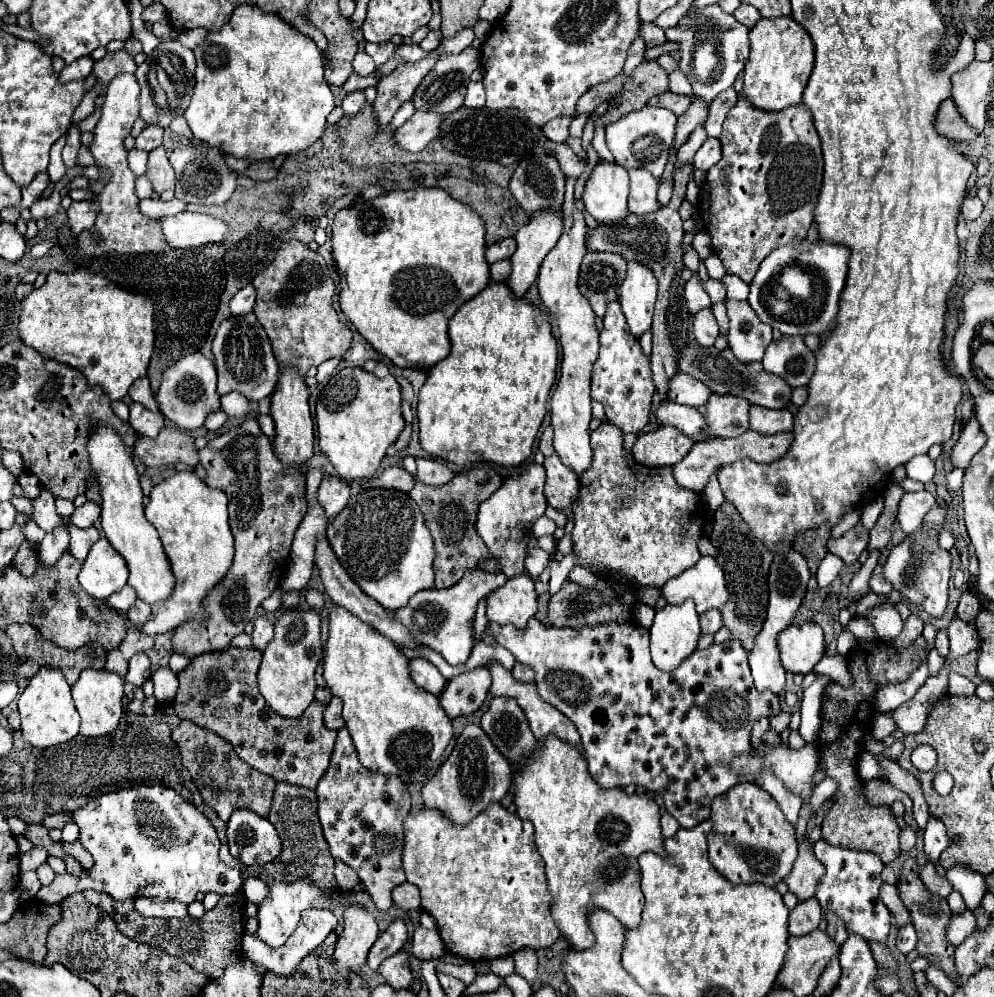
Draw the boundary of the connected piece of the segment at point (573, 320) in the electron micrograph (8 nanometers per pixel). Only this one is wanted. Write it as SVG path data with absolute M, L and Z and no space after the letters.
M569 177L566 180L564 205L564 233L558 239L556 247L548 253L542 263L540 275L536 279L540 297L546 305L546 311L556 317L560 329L560 345L562 345L562 367L558 387L550 399L550 415L554 427L554 449L560 455L562 463L570 467L576 475L584 475L592 467L592 447L590 447L590 373L598 355L598 329L594 325L596 315L588 299L578 291L578 269L588 253L586 249L586 219L584 213L576 209L574 187L577 179Z

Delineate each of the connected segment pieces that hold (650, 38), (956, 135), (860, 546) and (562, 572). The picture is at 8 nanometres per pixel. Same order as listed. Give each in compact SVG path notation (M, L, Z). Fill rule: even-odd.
M642 23L640 31L642 31L642 35L644 35L648 47L658 47L658 45L664 45L664 43L666 43L664 29L656 27L654 23Z
M952 99L942 101L934 127L938 135L952 141L974 141L978 137L974 129L968 129L968 125L964 125L964 119L960 117L960 113L956 113L956 105L952 105Z
M858 523L850 531L846 531L842 537L838 537L838 539L830 537L828 539L828 553L838 555L844 561L844 565L850 565L850 563L858 561L860 553L866 549L868 535L870 535L870 531L862 523Z
M572 551L568 553L562 561L552 561L550 563L550 595L556 595L562 587L562 583L566 581L568 573L572 571L572 567L580 565L578 563L578 555Z

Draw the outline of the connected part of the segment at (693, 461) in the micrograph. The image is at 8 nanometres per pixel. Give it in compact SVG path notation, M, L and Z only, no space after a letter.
M748 429L746 433L742 433L740 437L734 439L712 439L712 441L704 441L704 443L696 443L692 447L692 451L688 453L688 457L684 457L684 461L680 461L678 465L672 465L674 471L674 479L682 489L704 489L708 483L708 477L722 465L740 461L742 457L750 457L752 461L758 463L774 463L778 459L784 457L784 453L788 453L790 445L794 441L794 433L778 433L774 437L764 437L752 429Z

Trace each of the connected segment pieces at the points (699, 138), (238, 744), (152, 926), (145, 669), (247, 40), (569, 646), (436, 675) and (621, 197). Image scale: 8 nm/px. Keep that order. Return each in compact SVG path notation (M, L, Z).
M700 125L700 129L696 129L690 137L688 137L688 141L678 149L678 153L676 153L676 165L674 165L674 171L672 171L672 177L684 167L684 165L690 165L692 161L694 161L694 153L700 149L700 145L706 141L706 131L704 131L704 127Z
M228 647L226 651L202 653L194 657L190 665L178 673L180 687L172 703L174 711L180 719L188 719L232 743L238 757L242 757L242 761L246 761L260 773L266 773L276 781L314 789L328 769L336 741L336 731L330 731L324 725L326 707L314 701L306 709L306 713L296 719L286 719L274 713L266 705L256 685L260 661L262 651L238 647Z
M240 889L236 895L224 895L220 897L218 905L210 911L206 911L200 919L192 919L192 917L184 917L184 919L172 919L172 921L164 921L164 919L152 919L152 917L144 917L140 913L134 911L134 899L124 899L124 901L116 901L112 897L108 897L106 893L98 893L98 891L84 891L84 897L90 905L96 905L100 909L104 909L118 925L118 929L130 937L132 941L138 943L146 943L146 945L154 945L160 947L164 951L168 951L170 955L176 955L180 959L184 959L188 965L192 965L196 971L206 973L210 979L218 979L222 977L222 971L228 963L238 961L242 957L242 937L244 937L244 923L242 923L242 913L240 909L246 903L244 891Z
M136 653L130 659L126 681L136 687L142 687L144 681L148 681L148 679L150 679L150 659L144 653Z
M240 5L234 9L232 19L216 33L208 33L206 39L194 47L194 55L196 55L196 87L194 87L194 95L190 99L190 105L184 111L184 117L194 133L194 137L198 137L200 141L206 141L212 147L222 147L226 153L234 155L234 157L248 157L254 161L262 161L262 159L274 159L278 155L292 155L292 151L302 151L306 147L310 147L322 133L324 133L324 125L326 125L326 115L334 109L334 97L332 91L328 87L328 83L324 81L324 63L322 63L322 51L316 47L314 41L308 39L308 35L300 33L298 29L294 29L292 25L284 23L284 19L276 13L266 13L256 5Z
M532 619L528 621L528 625L524 629L516 629L512 625L492 625L492 635L494 639L506 647L514 657L516 661L528 665L534 669L536 673L536 687L538 687L538 693L544 701L548 701L550 705L554 705L558 711L562 711L578 729L580 737L582 737L582 747L584 747L584 757L586 757L586 763L588 763L588 771L590 775L594 777L594 781L602 787L602 789L624 789L628 785L636 785L644 791L650 791L654 795L660 795L664 799L664 807L666 811L680 823L680 827L694 827L698 823L702 823L704 819L710 817L710 805L712 805L712 799L722 795L724 791L728 791L732 785L738 783L738 777L728 769L728 761L742 753L742 751L750 751L752 745L750 745L750 729L754 725L754 721L758 717L774 717L780 713L780 701L774 693L770 691L758 691L752 683L752 675L750 675L750 669L748 669L748 653L742 649L740 641L736 639L730 639L726 641L724 645L718 645L718 643L712 643L708 649L696 649L690 657L686 657L674 671L660 671L652 665L652 659L650 659L650 649L648 649L648 629L640 627L640 625L634 625L634 623L624 623L624 625L618 625L618 623L608 623L608 625L598 625L598 627L592 627L592 629L556 629L556 627L546 627L542 625L540 621Z
M412 659L410 675L418 687L426 689L428 693L432 693L436 697L442 693L444 685L446 685L446 679L440 675L440 671L426 659Z
M600 161L588 177L582 201L600 225L616 225L628 217L628 171Z

